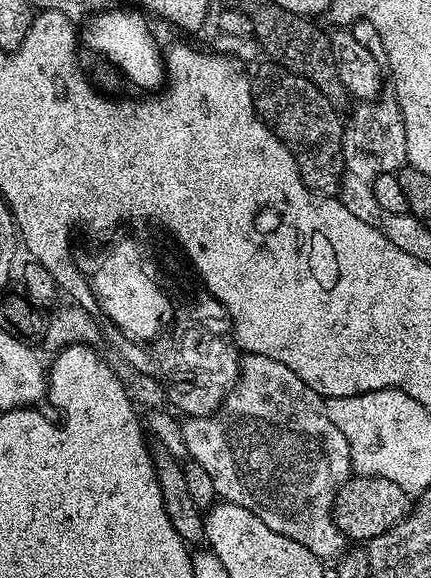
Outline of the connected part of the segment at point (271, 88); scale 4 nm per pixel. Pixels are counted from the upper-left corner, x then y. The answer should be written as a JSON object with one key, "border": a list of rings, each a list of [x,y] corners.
{"border":[[[269,66],[260,68],[258,76],[255,74],[252,79],[255,111],[264,120],[266,126],[274,132],[274,136],[281,143],[285,143],[286,148],[292,153],[300,177],[309,191],[315,191],[317,195],[337,196],[342,186],[342,170],[344,169],[343,116],[340,117],[334,112],[335,104],[328,97],[324,97],[324,93],[320,93],[320,89],[316,89],[316,85],[312,85],[312,81],[308,81],[283,67]]]}

